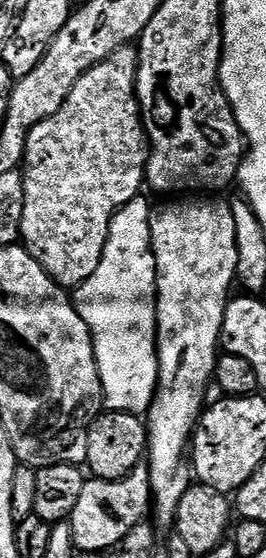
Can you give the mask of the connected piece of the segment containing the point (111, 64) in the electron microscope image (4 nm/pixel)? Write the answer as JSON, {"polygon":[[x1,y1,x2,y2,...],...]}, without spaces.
{"polygon":[[130,45,87,69,87,73,75,81,71,97,63,101,63,109,35,125,27,137,20,242,60,287,76,289,95,273,95,269,99,269,115,213,138,198,146,186,146,158,145,124,141,121,141,107,137,104,137,49]]}

